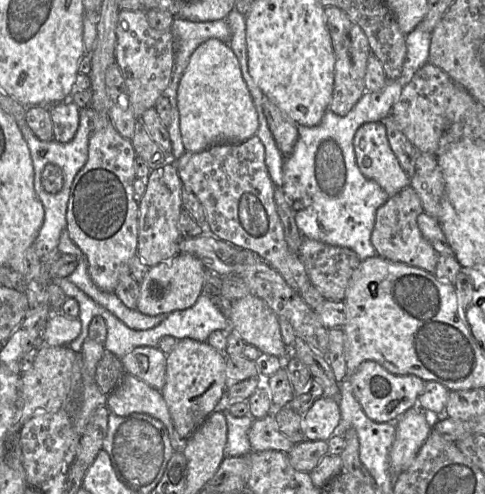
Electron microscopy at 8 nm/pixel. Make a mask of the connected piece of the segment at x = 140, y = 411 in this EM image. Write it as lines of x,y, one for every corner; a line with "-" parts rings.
125,376
117,390
109,397
107,397
106,407
108,409
108,415
110,412
119,417
127,417
131,415
147,415
161,421
167,429
167,433
169,435
174,452
183,452
186,440
181,439
175,431
161,391
150,387
141,380

